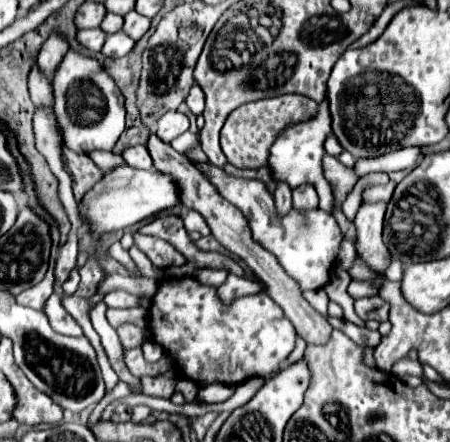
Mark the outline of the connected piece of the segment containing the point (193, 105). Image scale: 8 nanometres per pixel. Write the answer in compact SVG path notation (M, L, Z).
M194 83L194 87L190 89L190 95L186 97L186 105L190 107L190 111L194 115L200 115L204 111L204 95L202 95L202 89L198 87L198 83Z

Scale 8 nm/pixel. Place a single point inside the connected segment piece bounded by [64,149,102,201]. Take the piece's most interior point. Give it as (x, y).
(85, 172)

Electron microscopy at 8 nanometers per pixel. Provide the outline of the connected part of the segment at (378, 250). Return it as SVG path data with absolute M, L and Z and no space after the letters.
M362 203L356 213L356 245L360 257L378 273L382 273L390 263L390 253L382 241L382 223L384 223L386 203Z

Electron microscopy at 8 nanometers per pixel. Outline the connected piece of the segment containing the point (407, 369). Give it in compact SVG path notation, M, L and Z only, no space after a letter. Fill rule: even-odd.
M406 357L406 359L398 361L398 365L392 367L392 373L394 373L396 377L404 377L404 375L418 375L418 377L420 377L420 373L424 373L424 371L422 371L420 361L412 361L412 359Z

